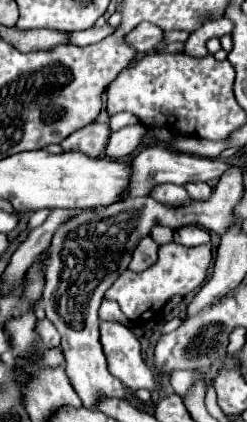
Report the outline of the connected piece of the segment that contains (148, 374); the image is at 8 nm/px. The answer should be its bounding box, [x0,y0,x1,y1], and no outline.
[101,321,163,393]

